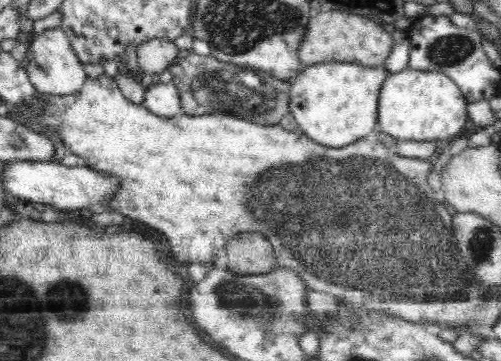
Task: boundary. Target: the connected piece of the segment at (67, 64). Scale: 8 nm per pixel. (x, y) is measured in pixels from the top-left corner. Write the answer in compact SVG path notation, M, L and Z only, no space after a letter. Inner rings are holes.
M53 28L36 36L26 72L33 87L43 95L66 96L76 94L88 80L83 63L73 50L68 36L61 28Z

